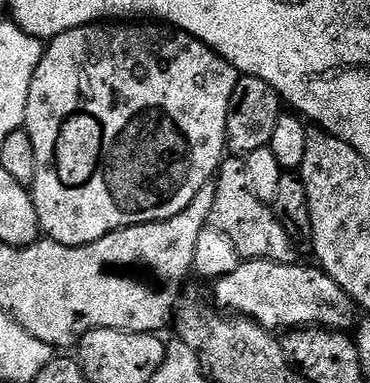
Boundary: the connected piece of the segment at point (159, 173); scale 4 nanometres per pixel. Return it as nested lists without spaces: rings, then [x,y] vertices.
[[[97,21],[87,23],[85,27],[70,29],[51,40],[45,46],[42,61],[30,81],[30,101],[26,101],[23,125],[30,141],[34,141],[34,157],[38,157],[38,173],[34,173],[30,194],[34,201],[34,209],[38,213],[41,232],[56,243],[81,247],[123,227],[160,223],[185,211],[190,201],[194,201],[198,189],[202,189],[202,185],[209,183],[221,170],[220,158],[225,158],[226,155],[224,130],[230,109],[230,97],[240,76],[241,72],[236,70],[236,66],[224,60],[201,39],[195,39],[190,33],[171,25],[161,25],[156,21]]]

